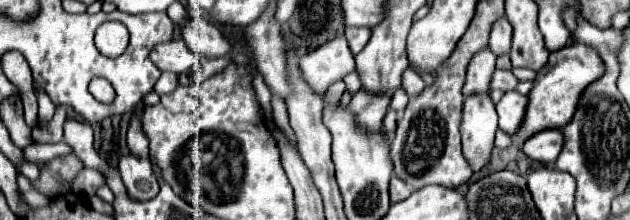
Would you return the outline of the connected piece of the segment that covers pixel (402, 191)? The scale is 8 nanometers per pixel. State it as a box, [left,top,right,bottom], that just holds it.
[390,176,412,202]

